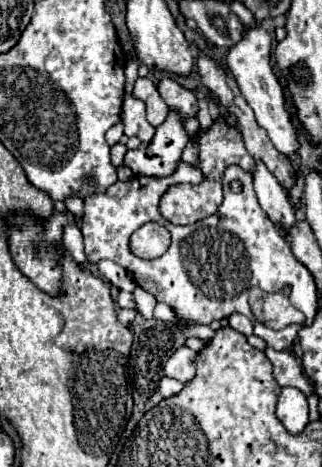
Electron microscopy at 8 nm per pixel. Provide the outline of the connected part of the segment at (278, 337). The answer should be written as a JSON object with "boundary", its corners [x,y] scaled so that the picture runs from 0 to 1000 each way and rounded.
{"boundary":[[[786,690],[792,698],[792,719],[817,724],[829,741],[848,743],[860,752],[901,747],[922,724],[922,711],[941,694],[904,694],[885,707],[842,707],[804,690]]]}

